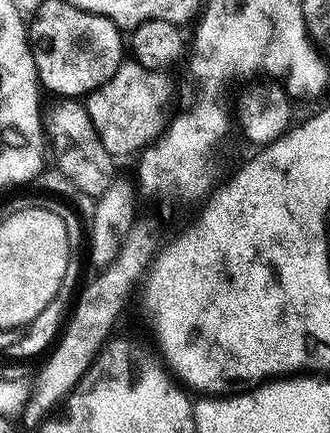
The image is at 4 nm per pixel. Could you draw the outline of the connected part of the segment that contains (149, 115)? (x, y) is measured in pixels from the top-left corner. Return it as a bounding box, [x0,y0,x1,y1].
[86,59,172,159]

